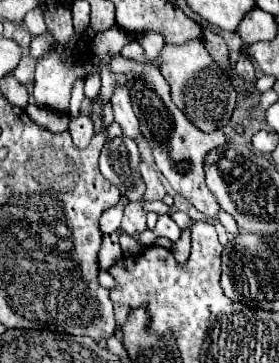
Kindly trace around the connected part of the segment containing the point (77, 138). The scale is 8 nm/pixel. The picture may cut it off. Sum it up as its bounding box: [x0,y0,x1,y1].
[71,113,93,149]

